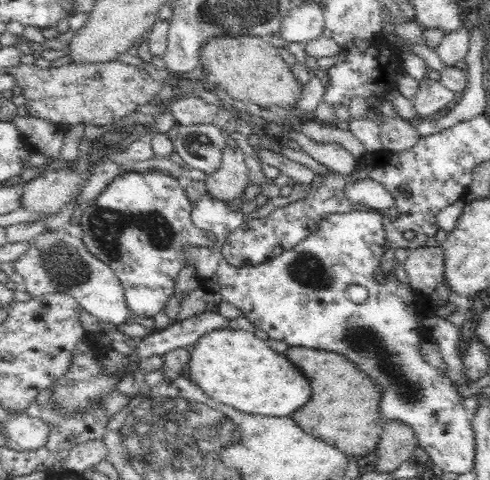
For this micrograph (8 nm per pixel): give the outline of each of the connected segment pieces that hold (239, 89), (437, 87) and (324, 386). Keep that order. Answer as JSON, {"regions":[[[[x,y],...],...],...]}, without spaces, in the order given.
{"regions":[[[[224,35],[222,38],[210,38],[202,46],[199,65],[216,78],[216,86],[224,89],[234,102],[250,101],[264,109],[280,106],[291,111],[303,95],[302,84],[280,56],[279,49],[261,37]]],[[[422,81],[417,95],[412,99],[418,114],[431,115],[442,110],[454,100],[456,93],[446,88],[442,81]]],[[[289,347],[287,352],[290,362],[306,376],[306,380],[310,380],[312,386],[312,398],[306,408],[294,412],[294,422],[304,432],[326,444],[334,445],[351,459],[366,456],[376,450],[382,434],[382,390],[378,390],[378,386],[372,384],[372,380],[368,380],[368,376],[360,372],[344,355],[304,347]]]]}

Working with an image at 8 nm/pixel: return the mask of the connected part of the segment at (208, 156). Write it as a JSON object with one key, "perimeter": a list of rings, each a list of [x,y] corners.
{"perimeter":[[[213,123],[178,126],[172,138],[173,153],[188,168],[212,174],[221,167],[221,152],[228,145],[222,132]]]}

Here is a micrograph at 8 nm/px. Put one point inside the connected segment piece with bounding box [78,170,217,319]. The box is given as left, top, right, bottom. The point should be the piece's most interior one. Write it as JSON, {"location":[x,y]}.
{"location":[138,226]}

